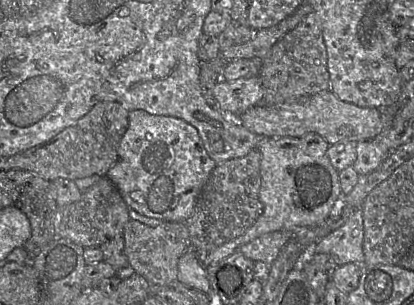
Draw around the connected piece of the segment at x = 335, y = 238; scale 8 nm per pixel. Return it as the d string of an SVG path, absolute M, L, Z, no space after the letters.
M357 209L344 225L317 242L315 252L328 254L335 266L346 263L364 266L363 240L363 212Z

